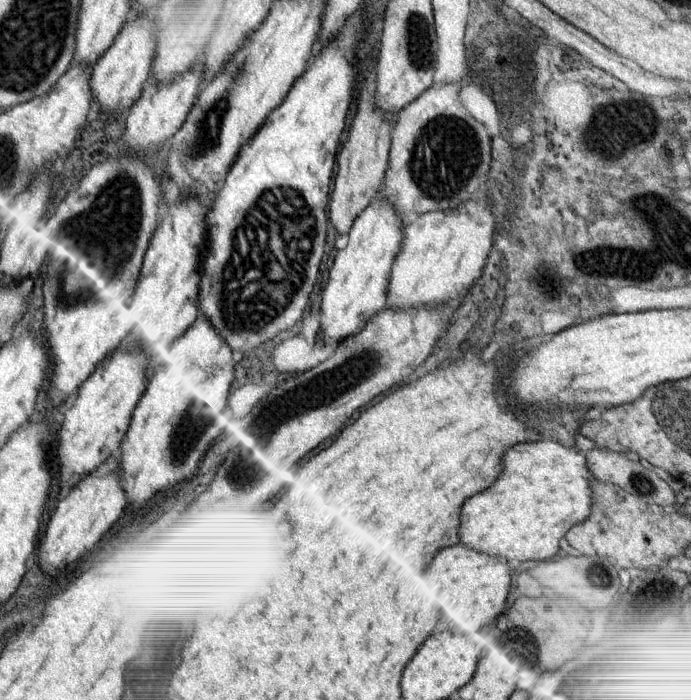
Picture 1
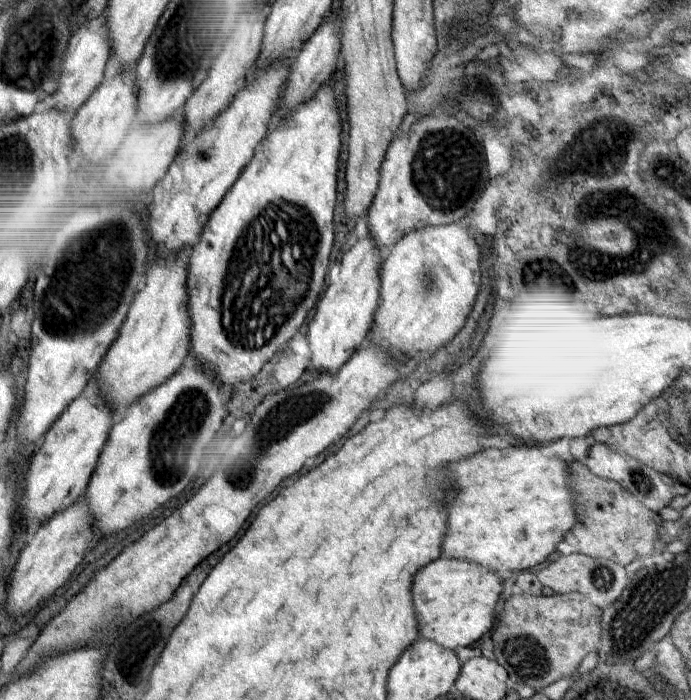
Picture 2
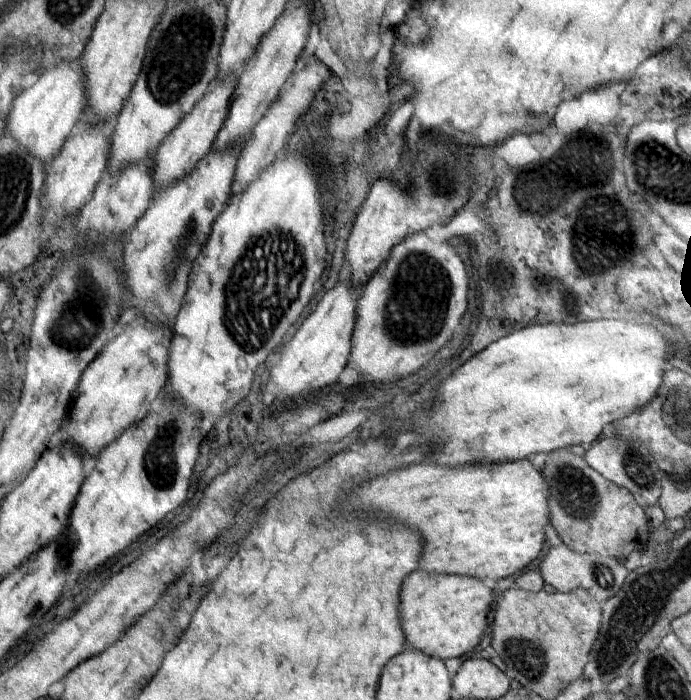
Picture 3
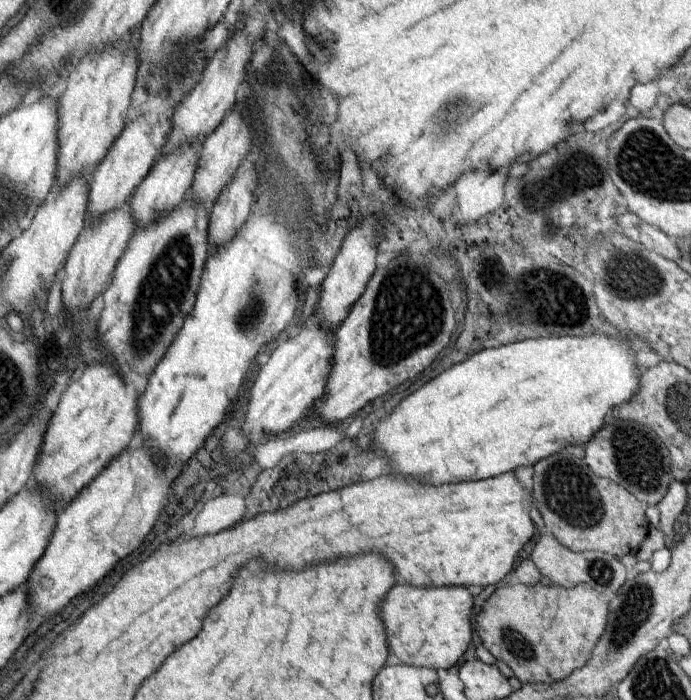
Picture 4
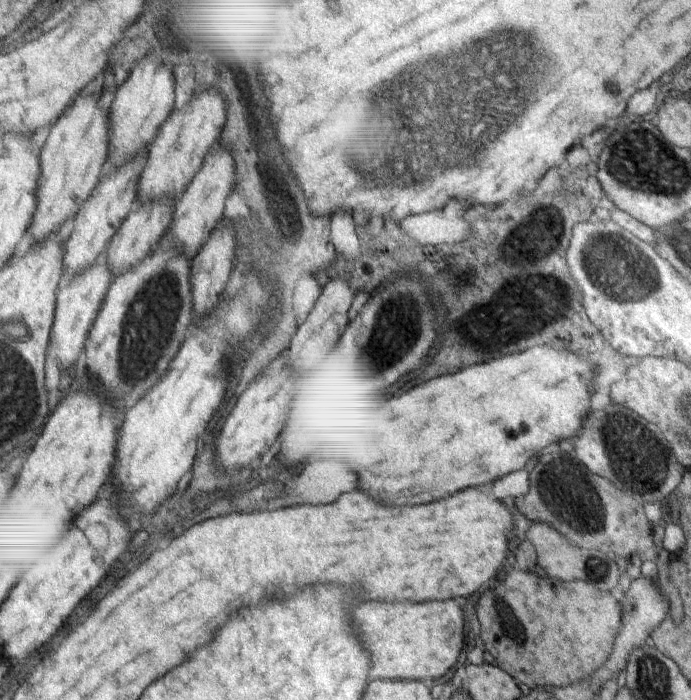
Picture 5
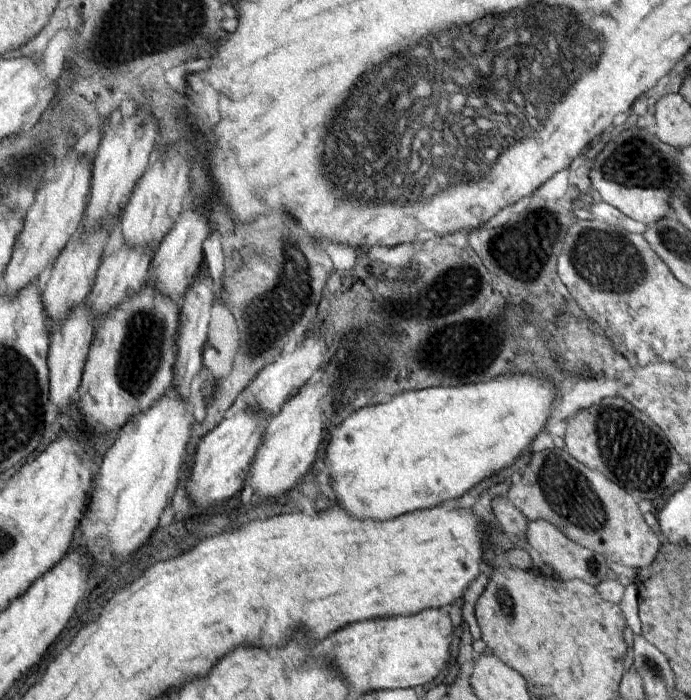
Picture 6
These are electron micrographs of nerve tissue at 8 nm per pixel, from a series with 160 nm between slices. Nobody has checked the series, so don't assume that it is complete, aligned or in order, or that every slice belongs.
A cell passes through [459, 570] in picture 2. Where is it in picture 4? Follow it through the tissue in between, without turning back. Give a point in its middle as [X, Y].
[426, 627]

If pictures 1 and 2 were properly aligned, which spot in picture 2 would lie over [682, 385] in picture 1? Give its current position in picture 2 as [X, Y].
[687, 389]

